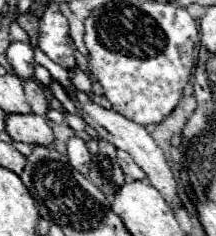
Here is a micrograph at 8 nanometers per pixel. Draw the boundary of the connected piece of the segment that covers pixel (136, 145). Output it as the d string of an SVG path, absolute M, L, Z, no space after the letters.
M73 89L73 97L77 99L75 105L77 105L83 121L85 121L87 125L95 127L101 139L107 139L107 141L113 143L117 149L127 151L127 153L133 157L133 161L145 171L149 183L165 197L165 201L167 201L173 209L183 209L181 197L179 197L179 193L177 193L177 179L173 177L171 167L167 165L167 159L165 159L161 147L151 139L151 135L147 133L147 129L141 127L141 125L135 125L133 121L125 119L125 117L123 117L121 113L117 113L117 111L109 111L109 109L103 109L101 105L95 105L95 103L89 99L89 93L83 93L83 91Z

